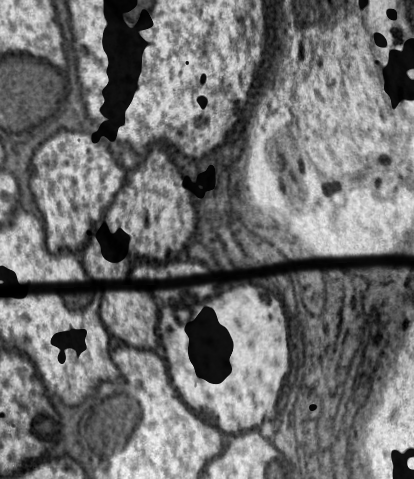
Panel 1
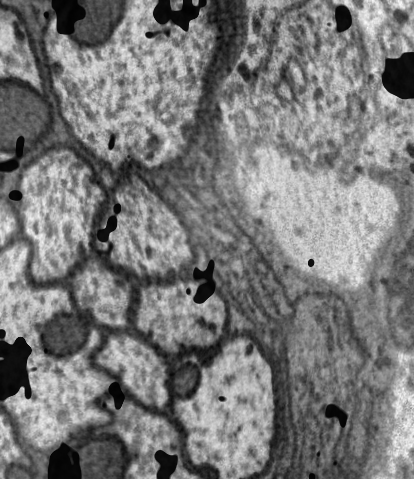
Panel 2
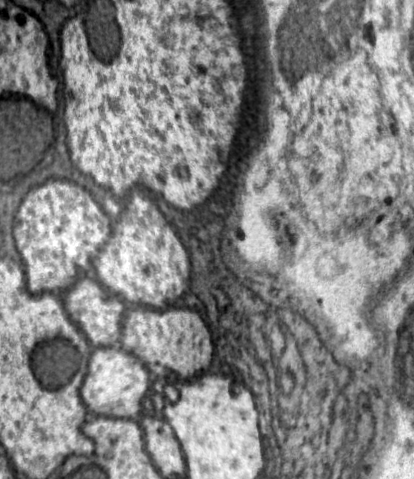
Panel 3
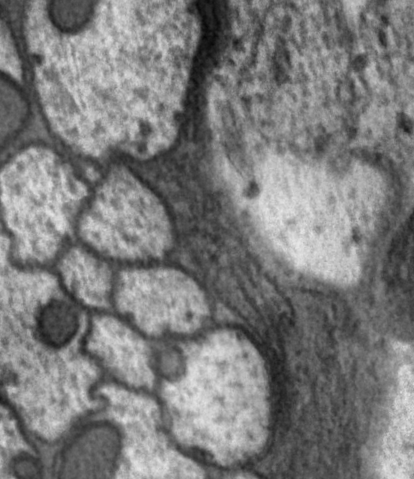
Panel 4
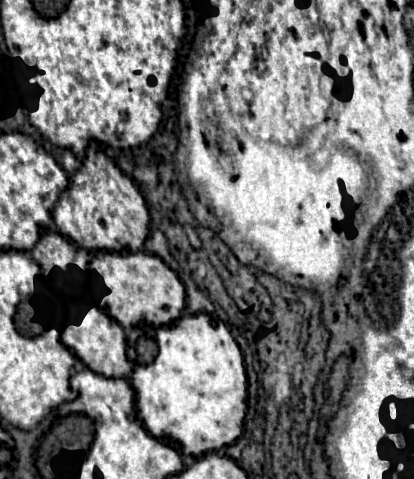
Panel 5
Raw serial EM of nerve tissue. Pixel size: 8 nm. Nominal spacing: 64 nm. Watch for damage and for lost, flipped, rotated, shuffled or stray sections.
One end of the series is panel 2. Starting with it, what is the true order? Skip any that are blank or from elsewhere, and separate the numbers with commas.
2, 4, 5, 1, 3

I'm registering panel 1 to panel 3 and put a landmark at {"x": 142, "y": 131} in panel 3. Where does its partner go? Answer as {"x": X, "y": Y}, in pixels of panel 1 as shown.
{"x": 172, "y": 86}

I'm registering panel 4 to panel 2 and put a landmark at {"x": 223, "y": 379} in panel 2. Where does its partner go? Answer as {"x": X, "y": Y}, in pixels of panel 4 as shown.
{"x": 215, "y": 366}

